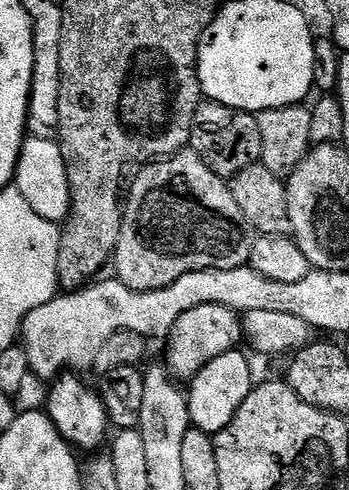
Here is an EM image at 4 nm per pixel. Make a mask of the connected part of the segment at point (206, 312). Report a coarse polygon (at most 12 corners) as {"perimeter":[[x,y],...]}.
{"perimeter":[[207,303],[175,319],[164,360],[192,379],[242,344],[236,309]]}

